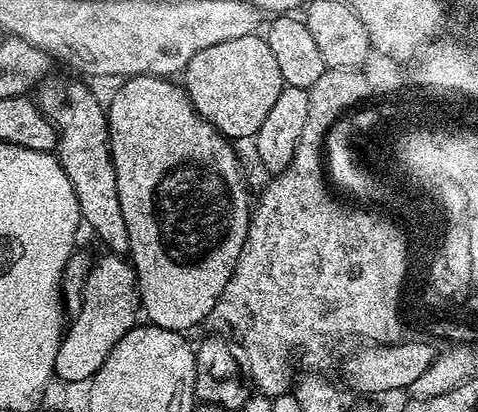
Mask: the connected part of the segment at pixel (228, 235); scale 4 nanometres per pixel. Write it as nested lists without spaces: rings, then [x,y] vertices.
[[[132,75],[120,83],[123,84],[116,89],[111,104],[108,102],[105,107],[107,133],[111,141],[113,169],[117,173],[117,197],[121,201],[121,214],[125,216],[125,229],[129,229],[129,262],[135,268],[135,277],[139,284],[141,311],[144,316],[148,315],[151,318],[148,320],[156,327],[187,333],[190,332],[190,327],[195,327],[198,323],[206,324],[210,320],[211,310],[217,305],[229,277],[235,271],[237,257],[241,257],[241,249],[245,245],[249,229],[253,195],[247,192],[247,183],[243,180],[243,167],[235,156],[236,144],[199,115],[186,90],[178,82],[161,75]]]

